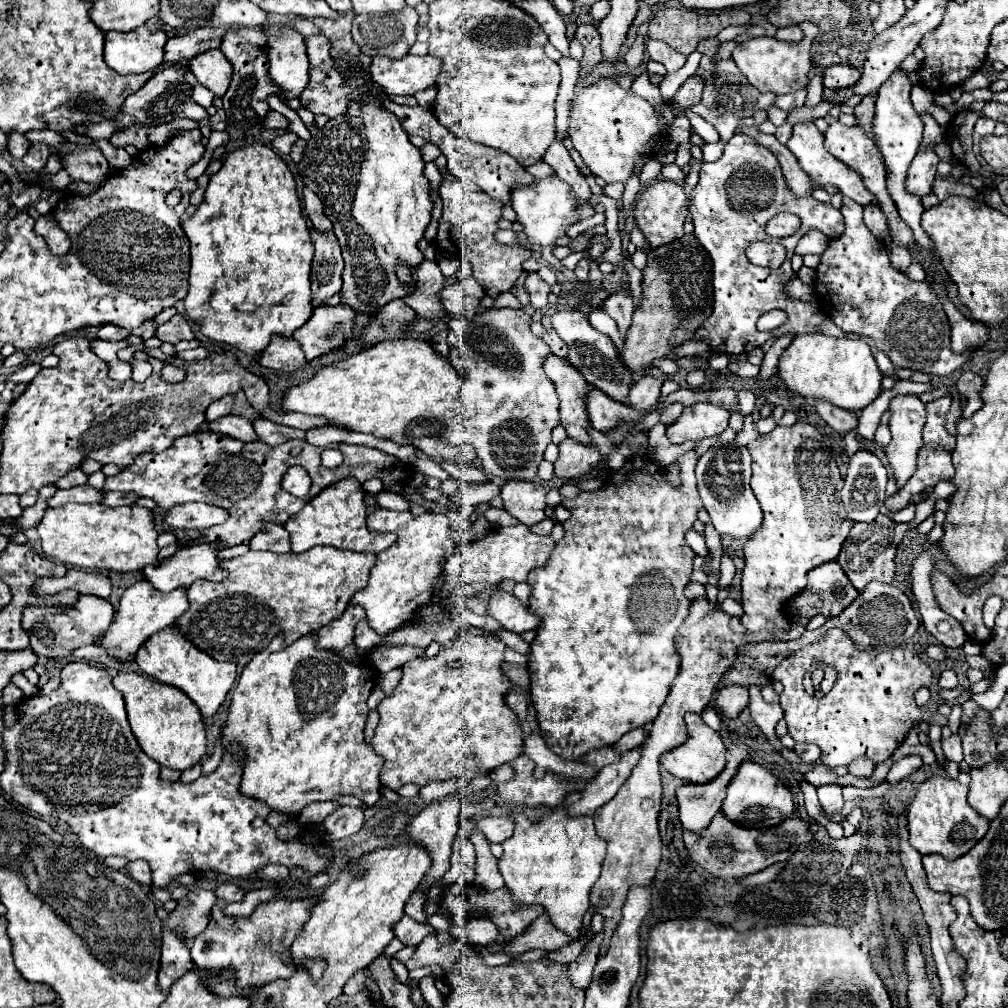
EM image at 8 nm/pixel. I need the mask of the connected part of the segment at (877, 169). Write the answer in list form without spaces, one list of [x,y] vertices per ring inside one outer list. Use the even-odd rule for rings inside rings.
[[[834,120],[828,130],[824,132],[824,138],[826,138],[826,150],[838,158],[840,162],[848,164],[852,170],[856,170],[862,180],[864,180],[864,186],[876,196],[878,200],[878,206],[882,208],[882,212],[886,214],[888,218],[888,228],[890,228],[890,236],[896,244],[902,244],[902,246],[908,246],[908,250],[912,252],[912,232],[908,232],[908,226],[904,224],[904,220],[900,220],[898,212],[896,212],[896,204],[894,200],[890,198],[890,192],[888,192],[888,186],[886,186],[886,166],[884,166],[884,158],[876,146],[876,142],[868,136],[868,132],[854,124],[854,126],[844,126],[840,120]]]

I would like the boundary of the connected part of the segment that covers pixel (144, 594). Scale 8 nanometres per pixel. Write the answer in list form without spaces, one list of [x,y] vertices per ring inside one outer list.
[[[142,578],[122,594],[120,610],[114,614],[114,620],[112,620],[108,632],[104,634],[104,640],[100,640],[98,644],[106,646],[116,660],[134,660],[136,650],[140,648],[140,644],[144,640],[148,640],[148,636],[170,626],[188,608],[190,608],[190,602],[188,602],[188,594],[186,594],[184,586],[172,590],[172,592],[160,592],[146,578]]]

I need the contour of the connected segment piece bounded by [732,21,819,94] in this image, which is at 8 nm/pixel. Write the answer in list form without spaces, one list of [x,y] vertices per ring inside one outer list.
[[[811,22],[808,23],[809,30],[806,31],[802,42],[780,42],[776,38],[768,36],[756,36],[750,38],[742,44],[738,44],[732,52],[732,60],[740,68],[740,72],[748,78],[752,86],[756,86],[760,92],[774,92],[774,94],[788,94],[794,92],[796,88],[802,88],[808,80],[808,72],[812,68],[810,52],[812,52],[812,43],[818,36],[818,27]]]

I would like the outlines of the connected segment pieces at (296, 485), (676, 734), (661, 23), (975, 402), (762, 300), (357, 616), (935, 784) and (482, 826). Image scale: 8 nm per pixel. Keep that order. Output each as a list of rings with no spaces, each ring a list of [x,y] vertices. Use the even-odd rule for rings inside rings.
[[[298,466],[290,467],[282,479],[282,488],[296,497],[308,495],[311,479],[307,471]]]
[[[706,598],[692,600],[690,614],[684,620],[684,624],[678,628],[678,638],[676,638],[676,650],[680,652],[680,674],[676,676],[676,682],[672,684],[670,694],[660,708],[660,714],[652,722],[652,730],[648,738],[638,748],[640,760],[632,768],[632,774],[626,778],[618,794],[596,810],[596,832],[600,832],[604,840],[608,840],[608,852],[602,864],[602,874],[590,892],[590,904],[594,906],[596,912],[606,916],[608,920],[604,926],[602,948],[608,948],[606,940],[612,938],[612,932],[616,930],[622,918],[620,910],[624,906],[624,896],[628,894],[628,884],[632,884],[632,880],[650,880],[660,864],[662,840],[658,830],[658,814],[660,814],[662,792],[664,792],[664,784],[660,778],[660,756],[686,742],[688,728],[684,722],[684,714],[704,712],[704,708],[710,704],[714,696],[716,686],[720,684],[722,676],[728,672],[732,662],[736,660],[736,652],[742,646],[764,641],[794,640],[806,631],[805,627],[794,626],[789,631],[776,630],[773,635],[766,630],[736,634],[728,628],[728,622],[730,616],[720,612],[718,606],[716,610],[712,610]]]
[[[662,8],[652,18],[650,28],[648,28],[648,36],[654,38],[654,40],[662,40],[670,48],[674,48],[676,52],[688,56],[696,50],[698,42],[716,36],[726,26],[748,24],[748,20],[750,20],[750,14],[744,12],[744,10],[736,10],[736,8],[722,10],[722,12],[700,12],[700,10],[688,10],[688,8]]]
[[[964,372],[964,374],[960,376],[960,380],[956,382],[958,392],[968,398],[968,404],[966,404],[966,408],[962,410],[962,416],[964,416],[964,418],[970,418],[970,416],[972,416],[976,410],[980,410],[980,406],[982,406],[982,404],[980,404],[980,396],[978,396],[980,384],[982,384],[982,378],[980,378],[978,374],[974,374],[974,372]]]
[[[734,134],[726,142],[722,158],[712,164],[702,164],[700,182],[690,192],[690,214],[694,222],[694,236],[710,254],[714,266],[714,310],[712,316],[706,320],[704,328],[696,332],[696,340],[708,338],[716,354],[732,356],[746,354],[762,346],[772,336],[782,336],[788,332],[818,332],[818,324],[824,320],[824,312],[820,310],[820,306],[816,302],[800,302],[788,298],[782,292],[782,282],[794,276],[790,268],[790,258],[794,256],[798,240],[808,230],[820,230],[828,238],[836,238],[844,232],[844,220],[840,210],[836,210],[830,202],[820,202],[812,196],[794,194],[780,170],[776,156],[768,148],[756,144],[750,136]],[[784,210],[800,216],[800,230],[782,240],[768,238],[768,234],[764,232],[764,224],[774,214]],[[758,240],[780,242],[786,248],[786,260],[778,270],[756,266],[746,258],[746,248]],[[774,308],[780,308],[788,314],[786,324],[770,332],[760,332],[756,328],[758,318]]]
[[[360,604],[348,606],[336,620],[332,620],[328,626],[320,628],[316,632],[318,636],[318,646],[320,648],[332,648],[340,652],[342,656],[356,656],[356,648],[352,648],[352,638],[354,638],[354,628],[358,620],[366,618],[366,612]]]
[[[932,776],[922,782],[906,814],[910,844],[920,854],[942,854],[944,858],[954,860],[984,838],[984,834],[988,832],[988,820],[984,820],[976,810],[970,808],[966,796],[968,786],[962,786],[958,780],[946,776]]]
[[[490,816],[480,820],[462,820],[462,830],[466,834],[472,834],[474,830],[484,834],[490,844],[500,844],[508,840],[514,832],[512,816]]]

